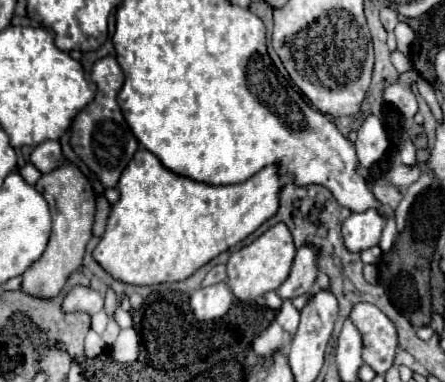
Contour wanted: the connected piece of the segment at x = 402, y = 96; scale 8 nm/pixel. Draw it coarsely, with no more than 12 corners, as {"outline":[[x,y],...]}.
{"outline":[[417,71],[399,75],[399,83],[387,87],[385,101],[407,119],[417,113],[417,99],[409,83]]}

